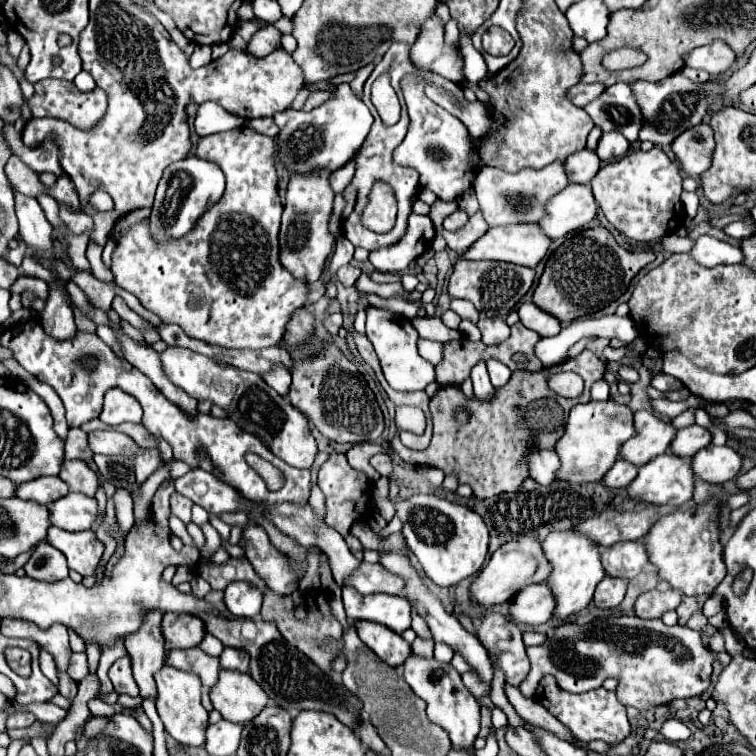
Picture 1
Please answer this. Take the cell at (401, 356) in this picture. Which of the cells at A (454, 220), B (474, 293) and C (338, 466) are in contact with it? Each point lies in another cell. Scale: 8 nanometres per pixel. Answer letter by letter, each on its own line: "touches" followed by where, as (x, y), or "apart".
A: apart
B: apart
C: apart

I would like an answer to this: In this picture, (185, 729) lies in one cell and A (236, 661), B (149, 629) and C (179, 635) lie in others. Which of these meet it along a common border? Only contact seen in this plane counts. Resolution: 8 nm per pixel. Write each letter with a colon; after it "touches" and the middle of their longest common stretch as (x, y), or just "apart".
A: apart
B: touches (154, 680)
C: apart

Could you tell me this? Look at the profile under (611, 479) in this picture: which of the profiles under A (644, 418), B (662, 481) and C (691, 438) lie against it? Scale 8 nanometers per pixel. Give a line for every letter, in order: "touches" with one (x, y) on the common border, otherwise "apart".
A: touches (629, 462)
B: touches (633, 478)
C: apart

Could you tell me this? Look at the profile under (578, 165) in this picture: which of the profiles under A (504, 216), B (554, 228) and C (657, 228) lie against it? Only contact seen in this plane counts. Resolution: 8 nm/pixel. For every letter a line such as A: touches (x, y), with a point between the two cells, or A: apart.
A: touches (565, 173)
B: touches (579, 184)
C: touches (595, 174)

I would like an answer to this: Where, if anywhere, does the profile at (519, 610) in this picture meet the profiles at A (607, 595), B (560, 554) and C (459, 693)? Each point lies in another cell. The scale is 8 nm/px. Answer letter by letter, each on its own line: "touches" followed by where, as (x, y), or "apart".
A: apart
B: touches (553, 598)
C: apart

